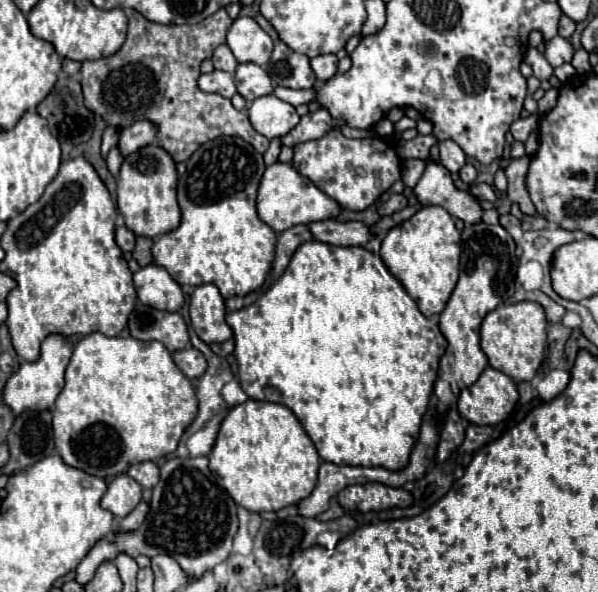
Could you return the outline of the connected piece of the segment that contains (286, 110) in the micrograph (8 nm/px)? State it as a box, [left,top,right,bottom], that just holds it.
[248,95,300,139]

